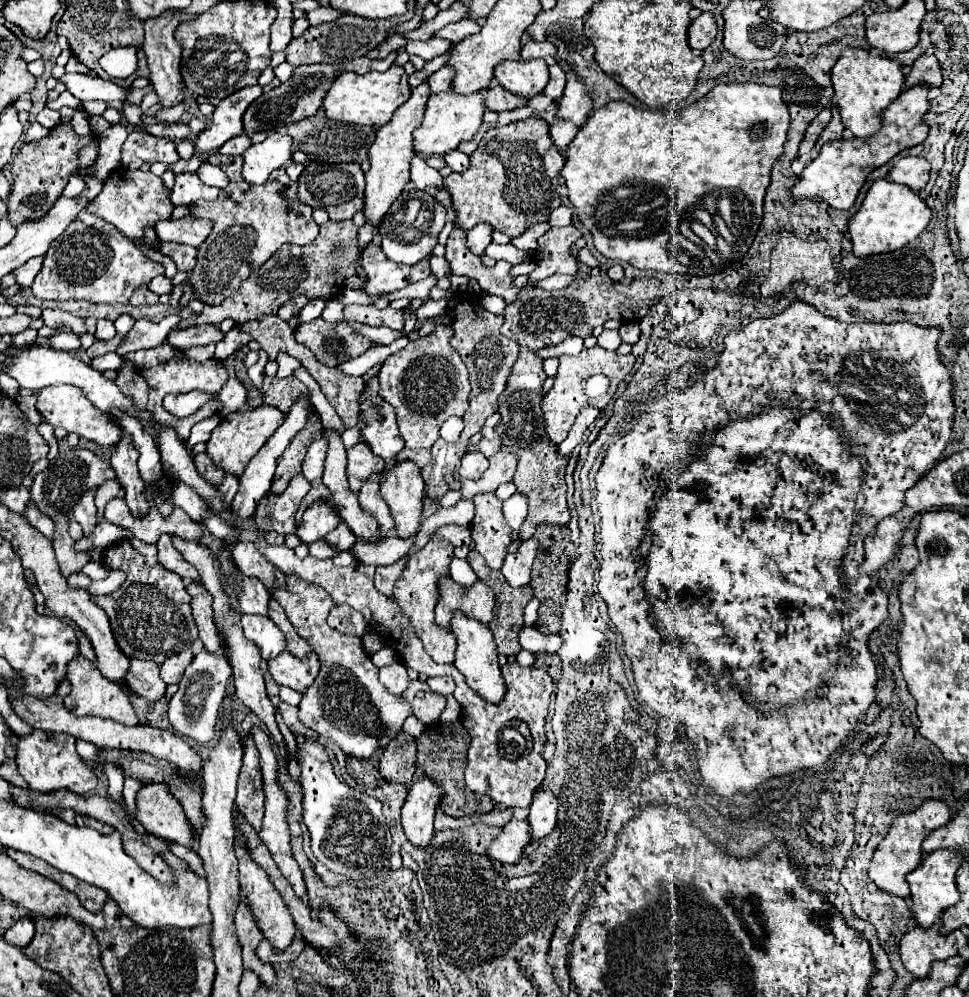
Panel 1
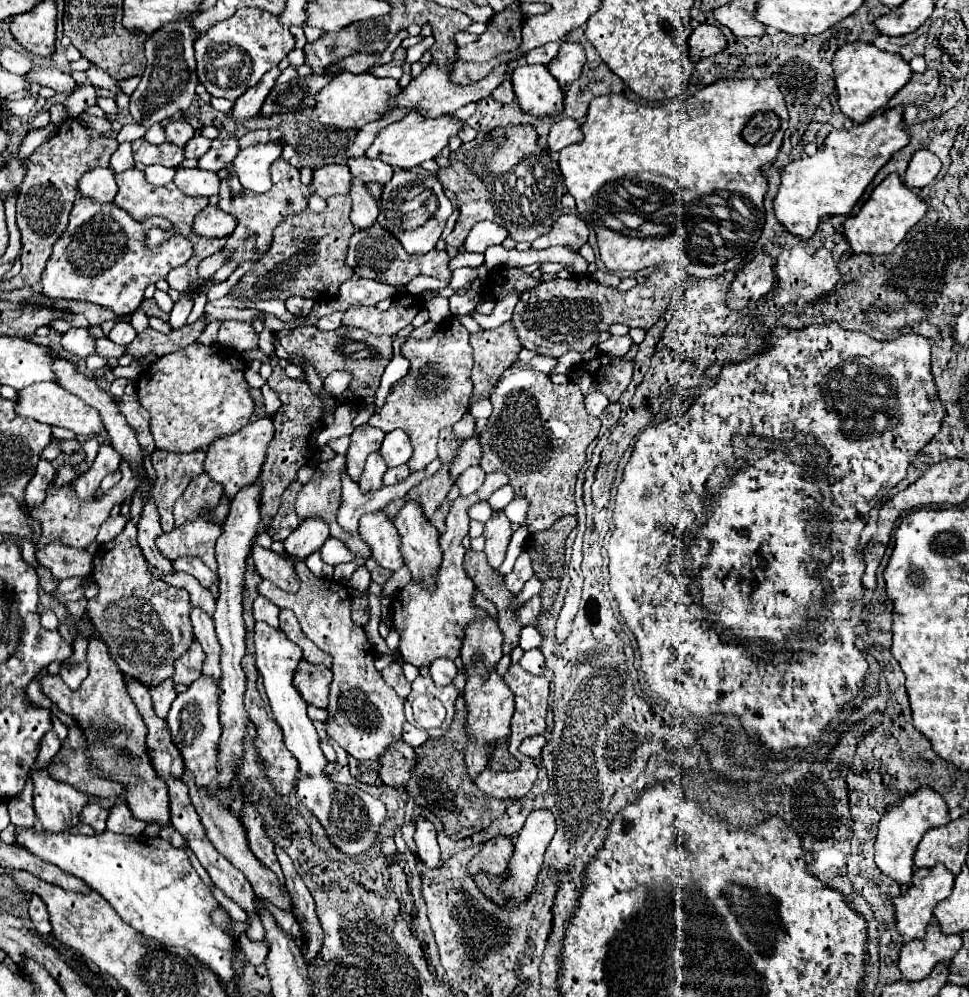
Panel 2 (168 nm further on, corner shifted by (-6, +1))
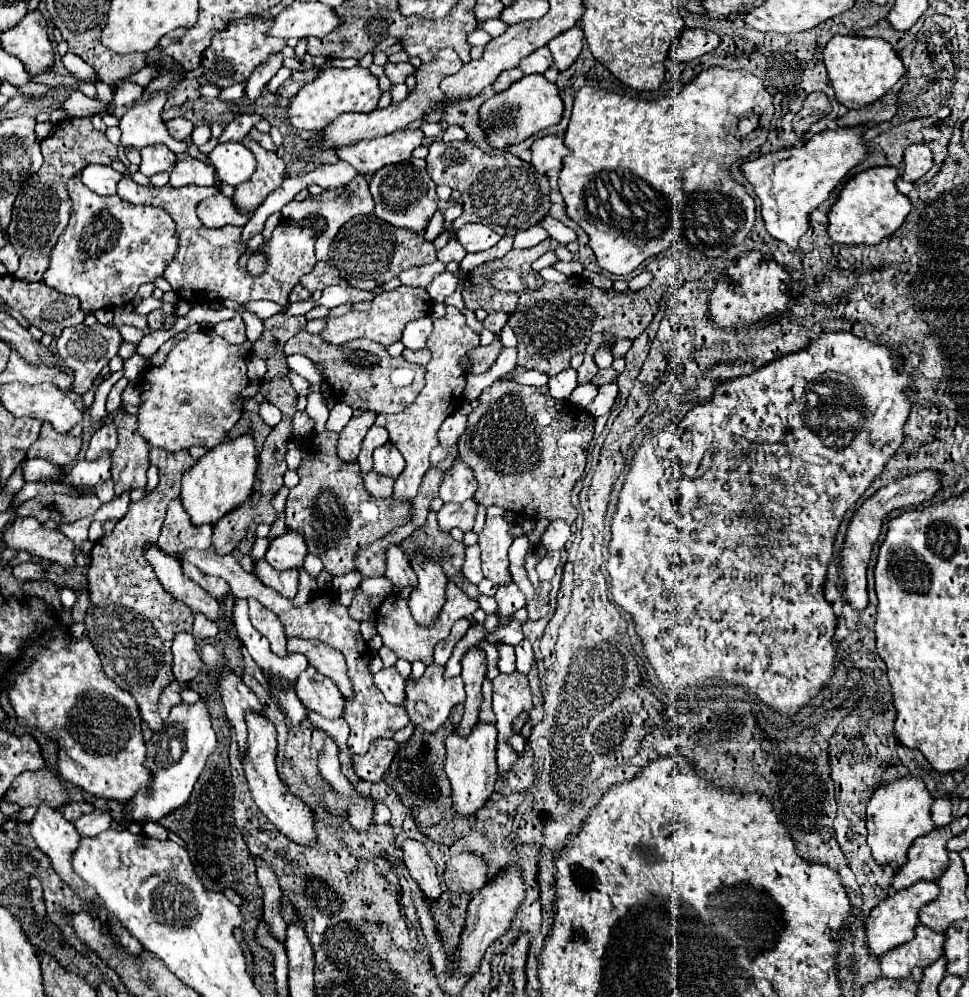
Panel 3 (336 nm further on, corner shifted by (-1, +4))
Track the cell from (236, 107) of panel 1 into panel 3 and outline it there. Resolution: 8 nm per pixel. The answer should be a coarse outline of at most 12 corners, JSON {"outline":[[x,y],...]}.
{"outline":[[280,52],[268,56],[246,82],[246,96],[256,100],[282,68]]}

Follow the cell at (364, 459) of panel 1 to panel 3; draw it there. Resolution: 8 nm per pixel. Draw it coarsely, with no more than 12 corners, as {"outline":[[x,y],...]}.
{"outline":[[362,412],[340,432],[336,450],[342,460],[354,462],[358,448],[376,420]]}

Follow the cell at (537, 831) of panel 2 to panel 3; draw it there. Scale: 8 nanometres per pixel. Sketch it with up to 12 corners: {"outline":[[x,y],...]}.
{"outline":[[510,864],[468,904],[458,968],[472,978],[524,898]]}

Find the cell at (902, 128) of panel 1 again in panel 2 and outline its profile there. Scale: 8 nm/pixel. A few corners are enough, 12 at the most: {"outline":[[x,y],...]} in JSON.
{"outline":[[939,71],[915,73],[887,111],[833,129],[781,173],[777,219],[811,237],[847,215],[903,149],[905,107],[935,97]]}

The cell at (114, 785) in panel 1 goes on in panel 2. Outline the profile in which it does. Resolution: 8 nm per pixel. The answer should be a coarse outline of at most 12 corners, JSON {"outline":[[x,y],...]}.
{"outline":[[125,801],[109,809],[107,829],[141,835],[147,825],[137,821]]}

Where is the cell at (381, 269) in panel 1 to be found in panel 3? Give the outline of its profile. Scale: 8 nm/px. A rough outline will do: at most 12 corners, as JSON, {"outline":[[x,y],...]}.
{"outline":[[374,214],[350,218],[332,264],[350,286],[374,290],[430,264],[424,232]]}

